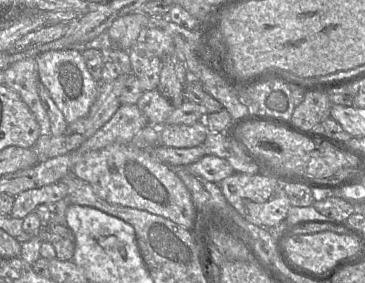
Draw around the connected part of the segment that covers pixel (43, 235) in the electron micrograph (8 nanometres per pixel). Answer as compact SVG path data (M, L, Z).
M44 224L38 234L23 231L16 237L19 243L24 243L38 235L43 242L48 242L55 248L56 258L61 261L71 261L75 253L75 236L66 224Z

